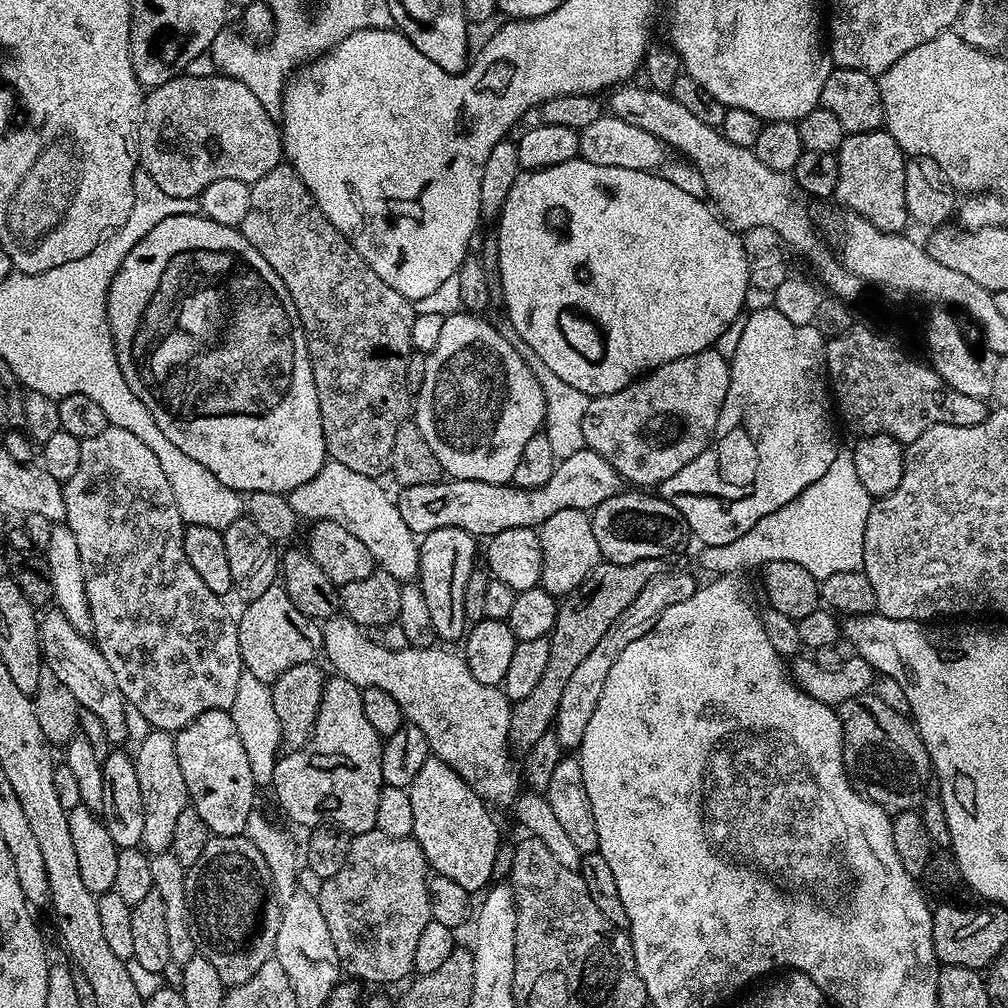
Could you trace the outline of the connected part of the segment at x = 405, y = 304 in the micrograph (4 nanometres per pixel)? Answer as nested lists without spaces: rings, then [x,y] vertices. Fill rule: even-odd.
[[[281,162],[278,166],[274,166],[274,170],[270,170],[270,174],[262,174],[262,178],[258,178],[251,186],[250,210],[246,210],[246,218],[242,218],[238,230],[244,235],[246,242],[250,242],[250,246],[254,246],[254,250],[258,250],[258,254],[262,254],[262,258],[266,258],[266,262],[270,262],[270,266],[274,266],[274,274],[278,274],[278,278],[282,278],[286,290],[290,290],[290,298],[294,298],[294,306],[298,310],[300,321],[304,324],[304,337],[308,343],[308,357],[314,374],[314,386],[318,390],[318,410],[322,418],[322,434],[326,438],[328,455],[331,459],[342,462],[342,466],[347,466],[349,470],[354,470],[358,474],[366,474],[373,478],[383,477],[383,472],[389,471],[392,462],[394,438],[398,434],[398,426],[402,426],[402,422],[409,419],[410,416],[408,363],[414,351],[410,329],[414,327],[414,318],[416,317],[413,301],[398,294],[398,290],[390,290],[390,286],[386,286],[386,282],[382,282],[382,278],[378,278],[378,274],[374,274],[374,270],[370,270],[370,266],[366,266],[362,254],[358,254],[358,250],[354,250],[354,246],[350,246],[346,237],[333,226],[330,218],[326,218],[326,214],[322,214],[318,202],[310,194],[310,190],[306,190],[306,182],[302,182],[302,178],[298,178],[298,174],[291,164]]]

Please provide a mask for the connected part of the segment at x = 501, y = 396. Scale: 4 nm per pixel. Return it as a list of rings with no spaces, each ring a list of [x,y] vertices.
[[[461,310],[445,316],[444,325],[442,326],[442,335],[438,338],[438,346],[427,353],[428,361],[422,382],[418,386],[417,394],[414,396],[414,419],[418,430],[422,430],[422,438],[426,438],[430,450],[434,450],[434,458],[438,458],[441,469],[449,477],[457,480],[477,480],[478,482],[490,482],[491,484],[507,484],[511,481],[514,470],[522,458],[522,450],[534,438],[534,434],[545,427],[544,411],[546,410],[546,400],[543,397],[542,386],[539,385],[538,378],[535,377],[530,366],[522,360],[518,350],[512,345],[509,337],[504,337],[498,329],[492,324],[487,324],[479,315],[469,314]]]

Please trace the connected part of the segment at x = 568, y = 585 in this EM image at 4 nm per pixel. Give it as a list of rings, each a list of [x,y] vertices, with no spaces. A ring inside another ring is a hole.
[[[583,508],[558,510],[546,518],[538,529],[542,546],[542,574],[540,584],[557,598],[571,594],[596,567],[602,563],[598,538],[594,538],[591,515]]]

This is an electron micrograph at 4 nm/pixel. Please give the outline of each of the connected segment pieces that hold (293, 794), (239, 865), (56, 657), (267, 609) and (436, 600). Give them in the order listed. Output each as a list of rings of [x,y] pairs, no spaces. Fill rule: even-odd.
[[[335,674],[325,679],[320,690],[320,705],[312,737],[303,748],[285,751],[277,759],[272,775],[271,791],[276,791],[280,808],[296,824],[335,826],[349,834],[370,832],[378,818],[378,794],[385,787],[382,778],[382,738],[370,726],[362,711],[362,689],[354,682]]]
[[[247,835],[212,836],[206,842],[206,850],[202,850],[198,862],[194,862],[191,868],[187,869],[184,889],[188,903],[190,934],[196,943],[196,951],[206,958],[206,962],[214,965],[214,970],[218,970],[218,978],[222,978],[225,986],[241,984],[254,978],[258,969],[266,966],[266,962],[275,957],[282,904],[275,886],[272,885],[266,861],[262,858],[258,846],[254,846],[254,842],[250,842]]]
[[[50,608],[44,613],[40,620],[40,647],[45,667],[58,678],[58,682],[69,688],[70,694],[74,695],[83,711],[102,718],[109,741],[116,742],[120,738],[122,740],[128,733],[125,722],[126,701],[118,689],[118,682],[115,681],[106,658],[98,650],[95,641],[74,630],[74,626],[60,609]]]
[[[273,586],[258,598],[243,605],[244,613],[238,616],[238,650],[242,654],[244,670],[262,678],[271,685],[290,666],[311,664],[321,655],[324,633],[317,621],[310,619],[286,594],[283,586]]]
[[[439,528],[428,532],[419,541],[418,583],[422,590],[422,598],[426,598],[426,607],[430,610],[430,622],[434,622],[437,641],[456,640],[460,642],[466,635],[466,629],[469,627],[464,613],[466,578],[470,578],[472,569],[478,560],[476,544],[478,544],[477,537],[469,534],[464,528]]]

